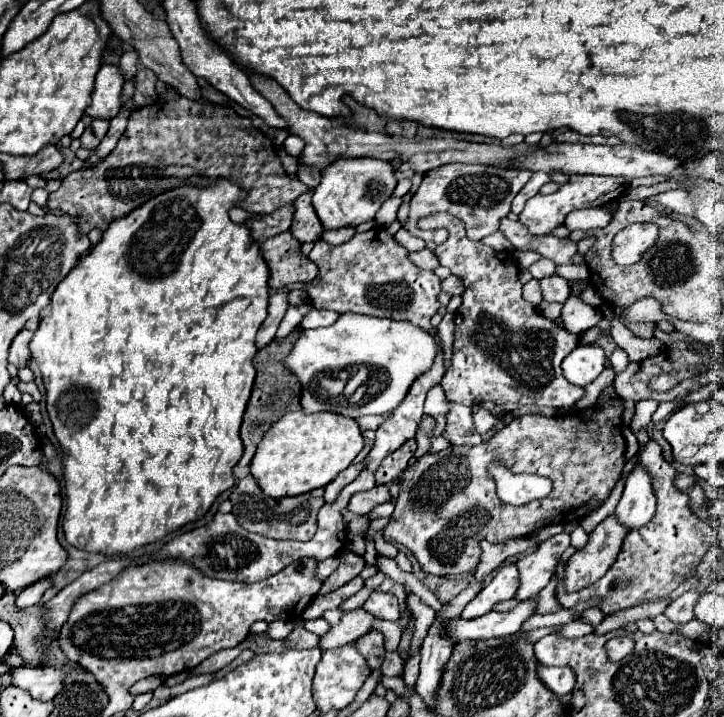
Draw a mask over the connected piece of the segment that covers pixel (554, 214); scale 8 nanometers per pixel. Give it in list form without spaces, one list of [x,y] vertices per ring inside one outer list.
[[[574,175],[570,183],[560,187],[560,191],[552,195],[536,195],[534,199],[530,199],[520,215],[520,221],[530,229],[532,235],[552,233],[556,227],[564,225],[566,215],[570,211],[586,209],[586,207],[602,207],[610,201],[618,201],[626,189],[628,189],[626,179],[610,179],[610,177],[598,177],[598,175]]]

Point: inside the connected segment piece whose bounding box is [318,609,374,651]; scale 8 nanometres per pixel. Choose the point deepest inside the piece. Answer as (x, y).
(353, 625)

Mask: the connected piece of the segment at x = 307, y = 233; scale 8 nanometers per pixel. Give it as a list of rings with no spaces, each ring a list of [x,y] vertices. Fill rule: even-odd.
[[[304,193],[302,199],[294,201],[296,207],[296,217],[294,223],[290,227],[290,231],[294,233],[294,237],[300,243],[316,243],[322,239],[322,223],[312,207],[312,193]]]

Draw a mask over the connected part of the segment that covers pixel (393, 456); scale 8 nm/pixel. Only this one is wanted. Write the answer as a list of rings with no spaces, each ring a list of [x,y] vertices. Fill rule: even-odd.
[[[410,439],[400,449],[390,453],[376,469],[376,485],[388,485],[396,481],[398,475],[408,467],[408,461],[414,457],[414,451],[416,451],[416,441]]]

